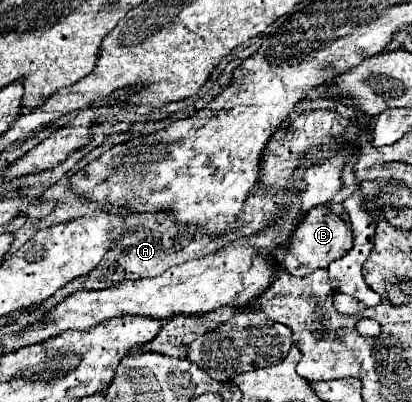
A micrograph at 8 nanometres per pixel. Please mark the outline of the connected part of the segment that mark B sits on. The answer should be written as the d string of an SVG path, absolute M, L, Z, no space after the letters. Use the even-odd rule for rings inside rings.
M319 206L313 208L295 228L291 236L291 246L277 250L277 260L281 262L283 270L303 278L317 268L327 268L333 260L345 256L351 248L353 248L353 228L349 226L349 222L341 218L341 214L333 212L329 206Z

